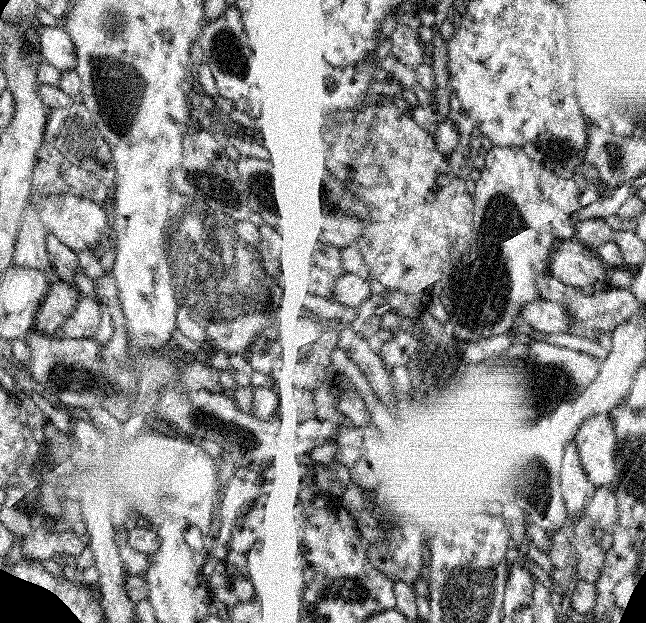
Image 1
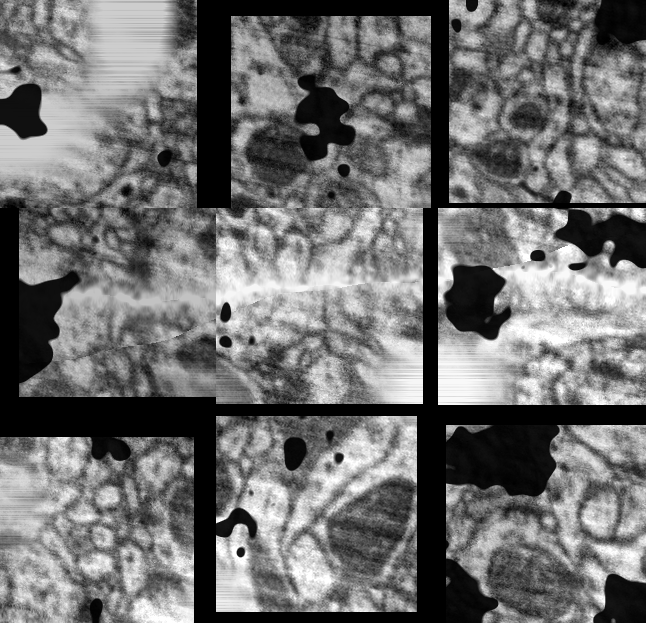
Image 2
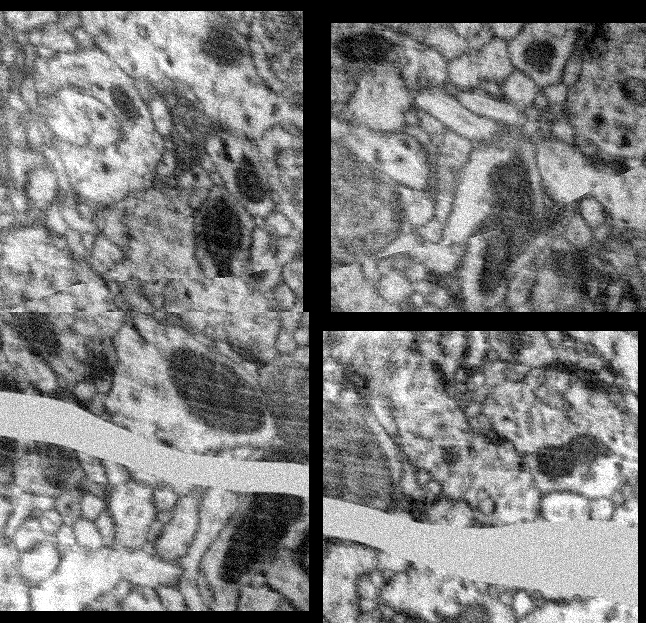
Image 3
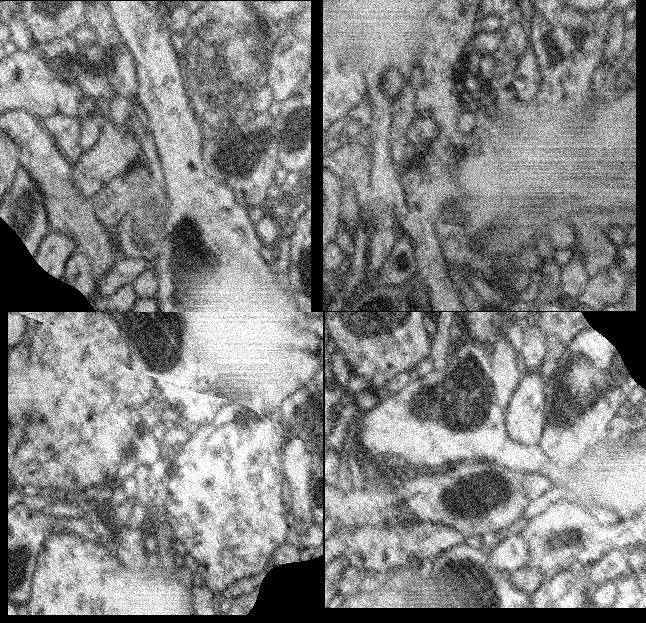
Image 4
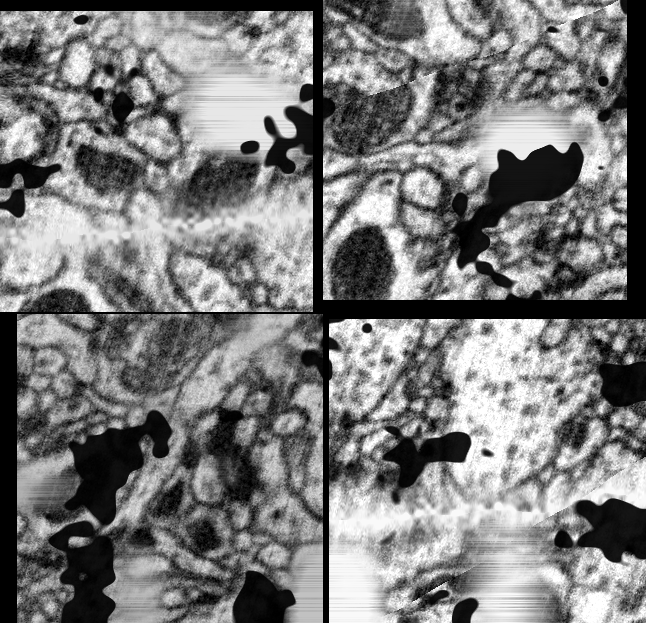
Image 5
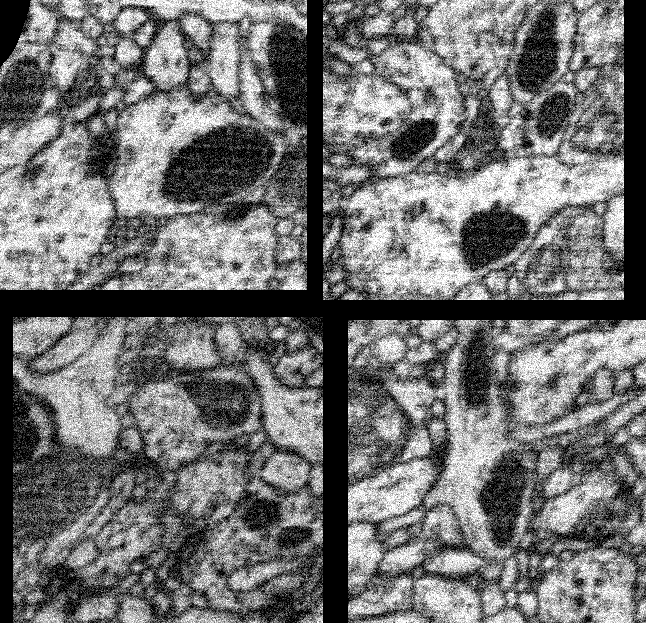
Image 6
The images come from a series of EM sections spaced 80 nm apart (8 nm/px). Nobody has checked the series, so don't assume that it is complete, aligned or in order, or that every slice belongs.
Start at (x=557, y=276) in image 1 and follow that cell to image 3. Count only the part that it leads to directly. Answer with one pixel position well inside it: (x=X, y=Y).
(x=132, y=506)

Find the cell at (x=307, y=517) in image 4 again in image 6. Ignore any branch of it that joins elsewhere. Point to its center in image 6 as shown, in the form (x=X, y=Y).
(x=30, y=139)

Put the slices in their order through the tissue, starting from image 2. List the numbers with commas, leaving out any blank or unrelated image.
2, 5, 4, 1, 6, 3

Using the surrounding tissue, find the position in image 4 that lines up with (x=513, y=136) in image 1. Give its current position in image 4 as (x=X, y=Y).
(x=213, y=430)

